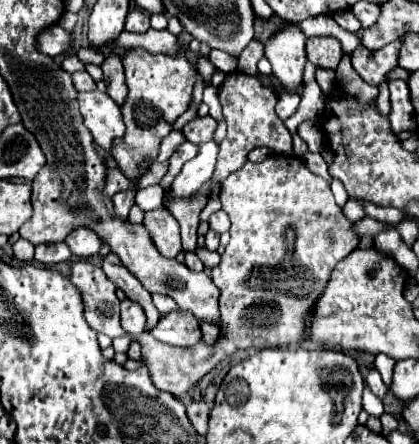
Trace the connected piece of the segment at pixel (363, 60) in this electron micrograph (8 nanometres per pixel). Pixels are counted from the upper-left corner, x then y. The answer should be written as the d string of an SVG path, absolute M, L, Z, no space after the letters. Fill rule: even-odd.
M402 39L392 41L378 51L368 51L364 45L360 45L352 53L351 63L366 83L380 87L386 81L388 73L398 67L398 49L402 49Z

